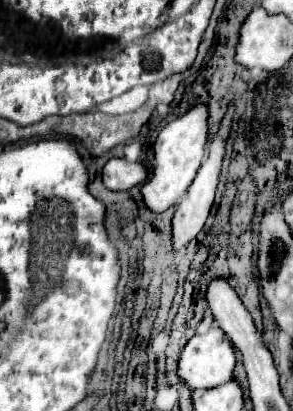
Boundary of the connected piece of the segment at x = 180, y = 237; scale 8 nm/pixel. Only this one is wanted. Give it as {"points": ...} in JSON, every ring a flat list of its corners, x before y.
{"points":[[229,106,227,114,223,116,223,122,221,122,219,129,213,134,212,140,208,145,208,156,207,160,202,162,201,170,197,174,197,178,193,180,193,184,189,186,187,194,183,196,183,200,179,202,177,206,177,212,173,216,173,248,175,250,181,250,185,248,199,232,201,228,205,226,205,220,207,216,211,214,211,208,213,208,213,202,215,202,215,192,217,192,217,184,219,184,219,176,222,166,223,157,225,154,225,145,233,128,233,113,235,108]]}

